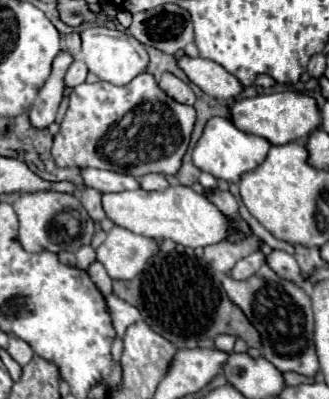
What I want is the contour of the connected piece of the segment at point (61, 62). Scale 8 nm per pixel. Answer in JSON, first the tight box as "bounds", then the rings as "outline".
{"bounds":[29,52,73,130],"outline":[[[61,52],[55,62],[53,62],[53,72],[49,76],[49,80],[45,82],[45,86],[39,90],[31,110],[29,110],[29,120],[33,122],[33,126],[37,126],[37,130],[45,130],[49,128],[49,124],[55,122],[59,104],[63,100],[63,76],[69,68],[69,64],[73,62],[73,56],[69,52]]]}

